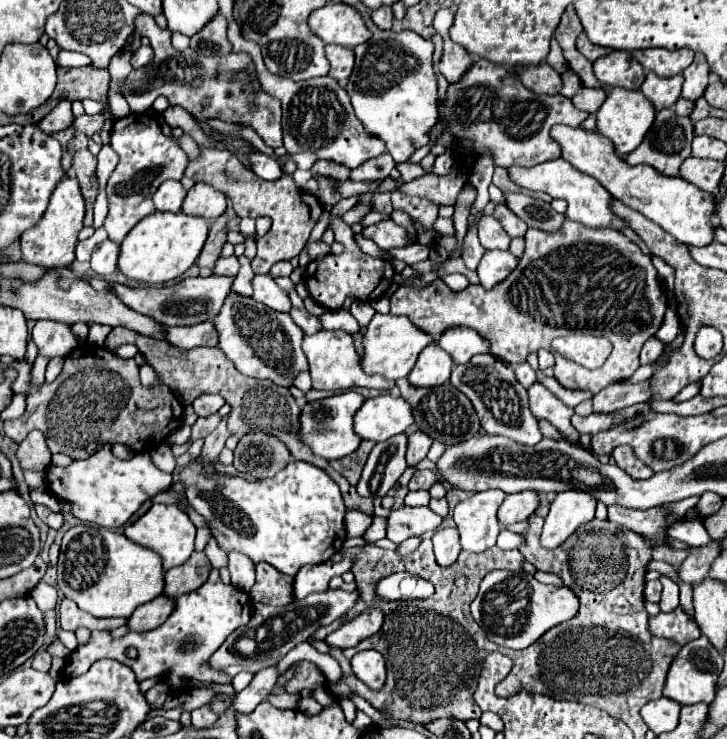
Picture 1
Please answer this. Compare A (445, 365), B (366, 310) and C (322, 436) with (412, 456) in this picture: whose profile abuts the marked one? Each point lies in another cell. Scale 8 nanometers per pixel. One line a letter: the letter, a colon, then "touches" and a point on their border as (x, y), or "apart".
A: apart
B: apart
C: apart

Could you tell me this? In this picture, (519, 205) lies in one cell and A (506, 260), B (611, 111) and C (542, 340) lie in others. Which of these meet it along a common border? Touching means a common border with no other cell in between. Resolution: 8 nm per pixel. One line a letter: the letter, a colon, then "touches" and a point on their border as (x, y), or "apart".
A: apart
B: apart
C: touches (546, 230)

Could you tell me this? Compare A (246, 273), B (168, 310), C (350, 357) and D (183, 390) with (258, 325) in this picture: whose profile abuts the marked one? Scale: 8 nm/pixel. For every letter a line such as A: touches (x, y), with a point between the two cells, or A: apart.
A: touches (241, 293)
B: touches (222, 305)
C: touches (303, 352)
D: touches (246, 374)

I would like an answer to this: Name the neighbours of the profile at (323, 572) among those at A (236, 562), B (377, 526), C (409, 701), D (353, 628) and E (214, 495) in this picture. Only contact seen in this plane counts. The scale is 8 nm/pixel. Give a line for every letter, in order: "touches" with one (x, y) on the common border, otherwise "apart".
A: apart
B: apart
C: touches (352, 561)
D: apart
E: touches (311, 563)

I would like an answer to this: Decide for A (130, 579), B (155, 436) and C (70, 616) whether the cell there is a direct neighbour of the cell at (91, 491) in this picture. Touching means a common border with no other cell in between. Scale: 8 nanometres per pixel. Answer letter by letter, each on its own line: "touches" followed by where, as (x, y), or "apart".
A: touches (102, 526)
B: touches (93, 453)
C: apart

